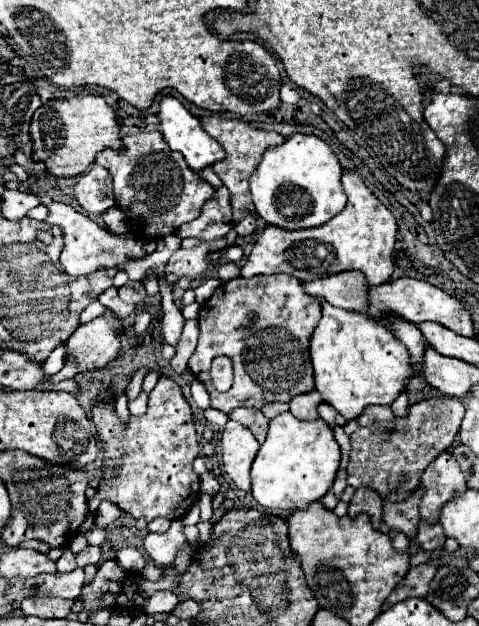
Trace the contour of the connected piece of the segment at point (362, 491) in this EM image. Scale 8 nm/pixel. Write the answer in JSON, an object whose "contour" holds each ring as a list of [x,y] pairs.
{"contour":[[[357,487],[355,489],[355,495],[349,503],[349,515],[353,517],[359,513],[371,515],[373,527],[379,529],[379,525],[381,525],[381,497],[371,487]]]}

